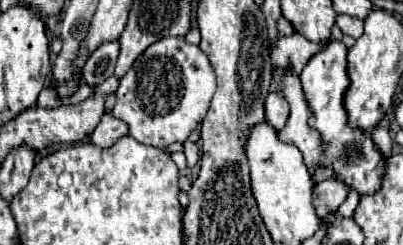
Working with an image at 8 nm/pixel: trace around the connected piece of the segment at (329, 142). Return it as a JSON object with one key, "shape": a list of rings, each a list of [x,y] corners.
{"shape":[[[329,42],[325,50],[307,62],[299,78],[311,108],[311,128],[315,128],[323,140],[323,160],[319,160],[319,168],[329,168],[333,176],[343,176],[343,184],[355,188],[359,196],[379,192],[387,170],[387,158],[377,150],[371,136],[349,124],[347,110],[343,108],[343,96],[351,84],[347,76],[347,46],[343,42]]]}

